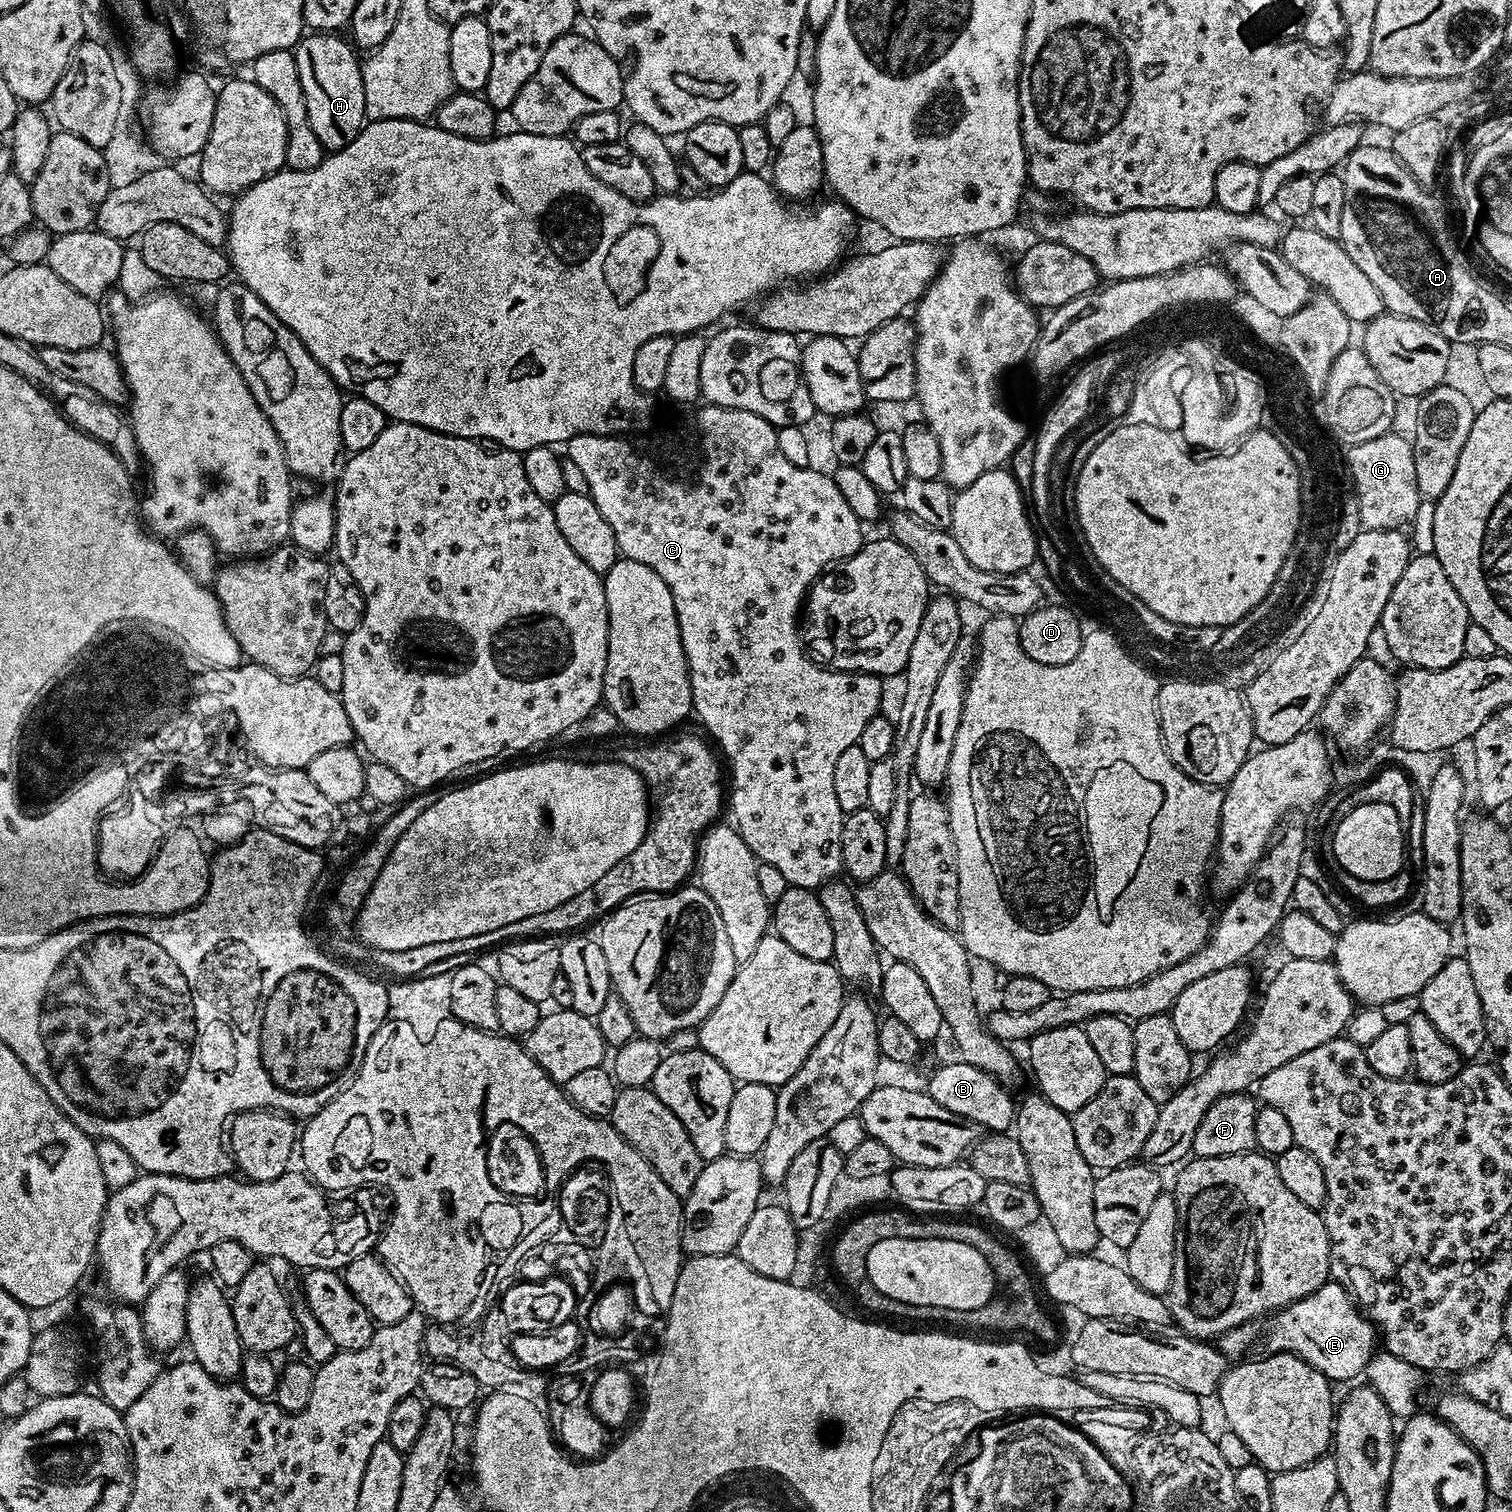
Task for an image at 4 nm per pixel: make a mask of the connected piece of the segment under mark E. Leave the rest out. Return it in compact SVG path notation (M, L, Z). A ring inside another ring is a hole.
M1329 1282L1314 1290L1306 1298L1295 1300L1287 1308L1279 1309L1275 1314L1259 1322L1248 1320L1244 1324L1239 1324L1237 1328L1232 1328L1219 1337L1218 1347L1229 1362L1240 1362L1245 1357L1263 1358L1276 1356L1280 1352L1290 1352L1293 1356L1302 1358L1302 1362L1317 1368L1330 1382L1337 1382L1336 1380L1352 1380L1363 1373L1373 1352L1377 1351L1378 1333L1372 1321L1367 1319L1354 1303L1347 1287L1339 1282Z

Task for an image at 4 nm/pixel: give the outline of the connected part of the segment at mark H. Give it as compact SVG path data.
M312 32L300 37L295 46L296 61L298 62L298 82L302 82L302 94L306 102L306 118L310 122L310 130L318 134L318 142L329 153L342 150L360 132L366 123L366 94L362 86L362 64L356 55L357 49L340 34L331 32Z

